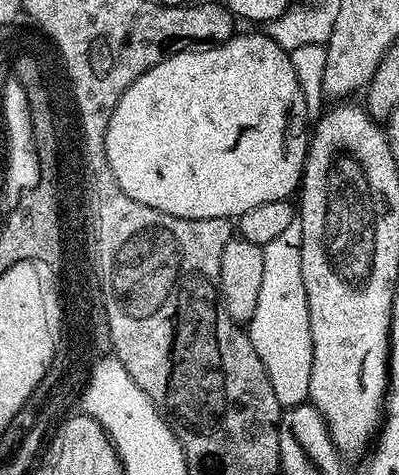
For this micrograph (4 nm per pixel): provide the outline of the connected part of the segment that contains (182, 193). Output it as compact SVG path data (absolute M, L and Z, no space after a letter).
M265 32L259 34L242 34L230 38L227 42L223 42L221 46L210 46L209 48L191 48L183 50L177 54L171 54L169 58L163 58L160 64L156 64L148 72L144 72L144 76L140 76L122 93L120 100L116 104L116 108L110 117L108 124L108 132L106 133L106 159L110 165L110 171L114 173L114 179L120 184L120 188L128 196L132 196L132 200L136 200L145 206L151 206L157 210L162 210L165 214L171 214L177 218L229 218L238 220L242 214L248 212L249 209L256 208L258 205L268 204L268 200L280 200L281 198L289 199L290 193L299 189L302 181L302 172L306 169L306 155L308 153L308 119L306 117L305 96L301 92L301 86L297 82L296 72L293 70L293 64L290 62L290 55L283 50L267 35Z

